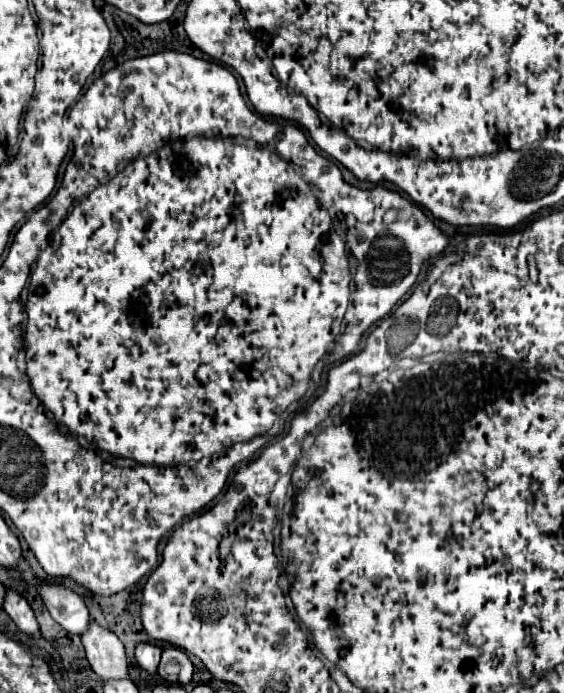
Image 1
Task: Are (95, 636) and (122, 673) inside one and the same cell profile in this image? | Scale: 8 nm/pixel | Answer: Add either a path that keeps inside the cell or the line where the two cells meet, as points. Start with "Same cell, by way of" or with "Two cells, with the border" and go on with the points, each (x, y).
Same cell, by way of (114, 652)

